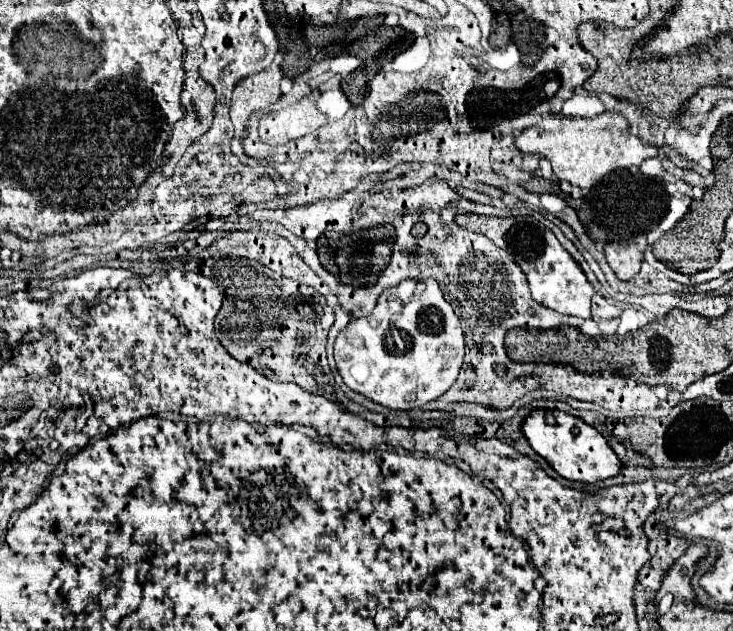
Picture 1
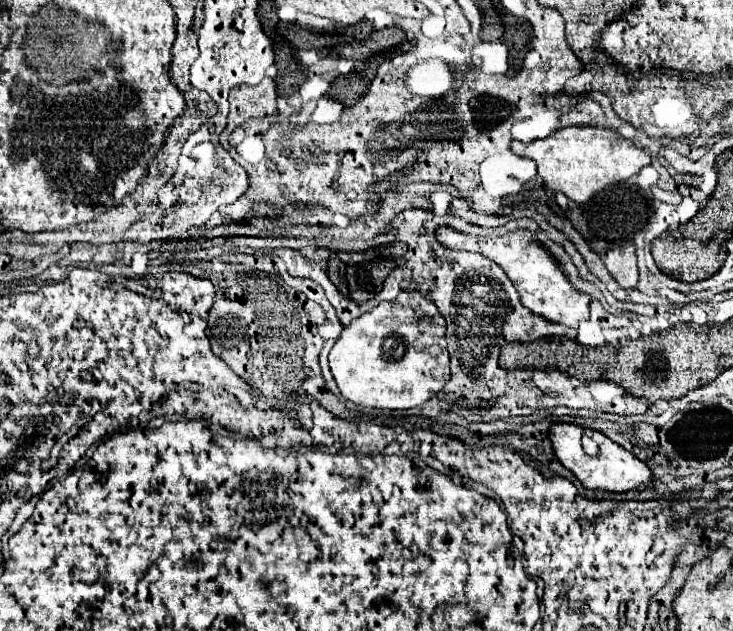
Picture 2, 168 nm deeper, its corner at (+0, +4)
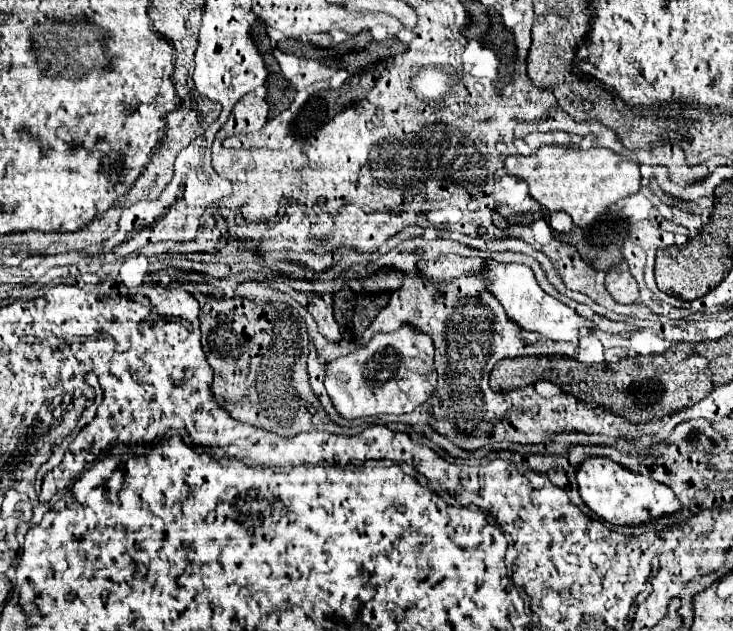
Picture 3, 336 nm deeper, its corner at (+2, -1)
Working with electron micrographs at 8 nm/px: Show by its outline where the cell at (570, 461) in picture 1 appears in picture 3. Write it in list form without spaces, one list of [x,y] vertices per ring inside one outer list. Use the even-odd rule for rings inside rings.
[[[587,457],[577,469],[577,483],[585,505],[613,525],[647,523],[653,517],[673,513],[683,507],[667,485],[641,473],[635,473],[609,457]]]

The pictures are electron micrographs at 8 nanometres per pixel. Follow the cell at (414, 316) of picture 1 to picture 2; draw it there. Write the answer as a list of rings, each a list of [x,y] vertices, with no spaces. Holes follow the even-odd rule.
[[[399,294],[395,302],[383,302],[375,310],[363,314],[351,326],[345,326],[339,340],[329,352],[329,368],[339,386],[339,392],[353,404],[381,410],[407,410],[415,408],[437,392],[449,380],[449,354],[445,344],[445,322],[437,312],[435,304],[425,298],[425,294]]]

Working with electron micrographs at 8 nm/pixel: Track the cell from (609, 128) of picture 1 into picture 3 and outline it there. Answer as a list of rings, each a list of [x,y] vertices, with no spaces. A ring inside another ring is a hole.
[[[545,145],[531,153],[529,157],[523,155],[509,155],[505,159],[505,167],[511,175],[525,179],[529,183],[529,193],[533,199],[537,199],[541,205],[545,205],[549,211],[565,211],[573,217],[573,223],[583,227],[583,223],[591,223],[595,217],[599,217],[609,205],[617,203],[619,199],[633,195],[641,187],[641,173],[639,165],[621,159],[611,149],[579,149],[579,147],[561,147],[561,145]]]

